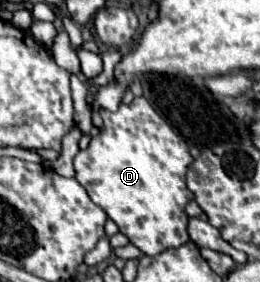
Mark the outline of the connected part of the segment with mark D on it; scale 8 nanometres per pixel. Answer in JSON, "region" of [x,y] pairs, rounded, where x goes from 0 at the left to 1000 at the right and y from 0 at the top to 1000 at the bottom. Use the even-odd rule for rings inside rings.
{"region":[[[562,348],[462,369],[446,397],[392,390],[400,468],[362,482],[331,532],[285,560],[292,638],[323,660],[369,730],[446,787],[554,901],[592,908],[685,879],[731,851],[708,730],[746,702],[715,667],[715,603],[738,574],[723,511],[646,447]]]}

